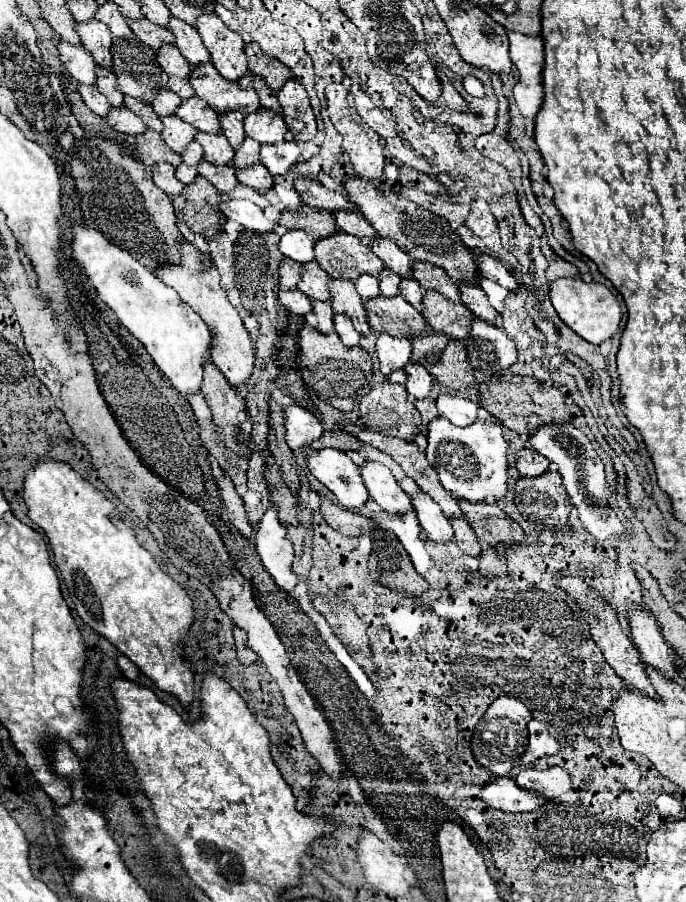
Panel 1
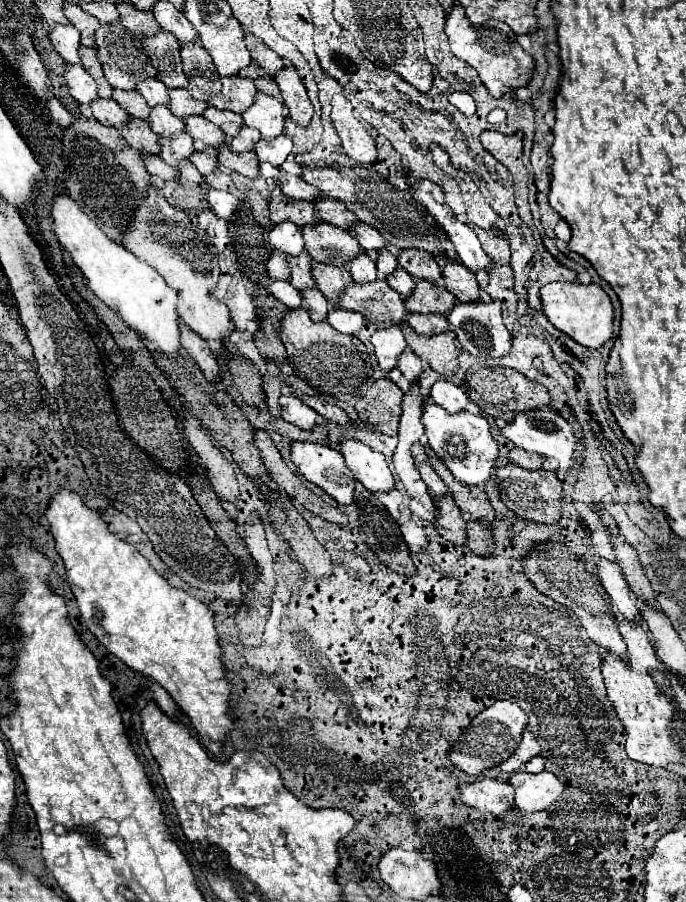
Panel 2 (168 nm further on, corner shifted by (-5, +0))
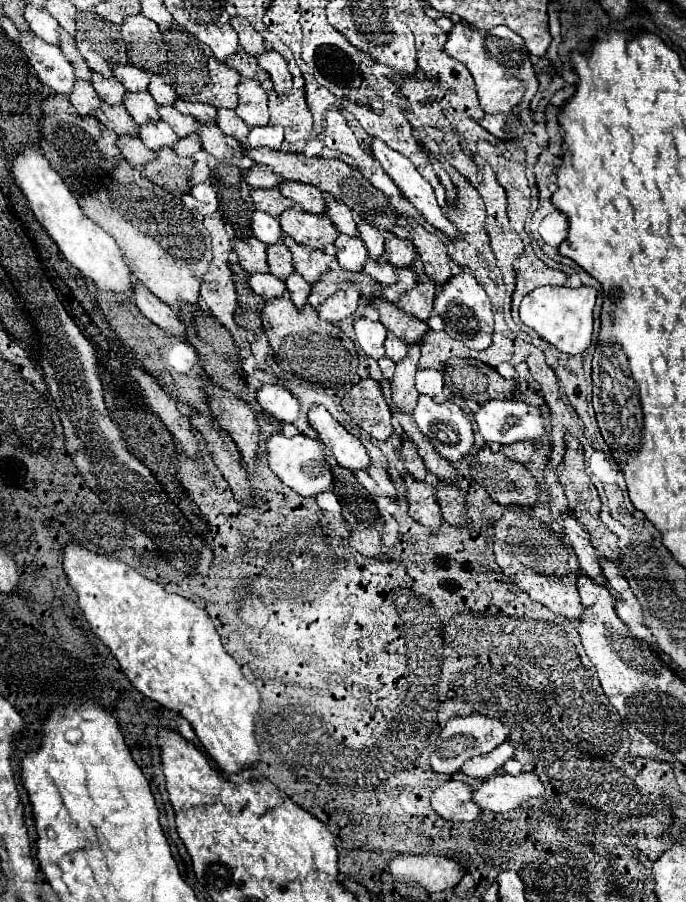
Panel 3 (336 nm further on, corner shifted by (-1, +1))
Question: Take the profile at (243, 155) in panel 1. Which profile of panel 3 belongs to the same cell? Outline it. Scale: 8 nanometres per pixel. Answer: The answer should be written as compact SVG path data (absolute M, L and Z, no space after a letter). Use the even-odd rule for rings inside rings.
M218 109L218 117L216 117L216 125L230 137L244 141L244 137L248 135L248 127L246 123L230 109Z

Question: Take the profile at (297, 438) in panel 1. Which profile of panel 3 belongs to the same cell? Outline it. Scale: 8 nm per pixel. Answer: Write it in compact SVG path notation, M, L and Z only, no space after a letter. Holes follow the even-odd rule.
M262 385L256 391L256 401L266 413L282 423L294 423L300 413L300 403L282 385Z

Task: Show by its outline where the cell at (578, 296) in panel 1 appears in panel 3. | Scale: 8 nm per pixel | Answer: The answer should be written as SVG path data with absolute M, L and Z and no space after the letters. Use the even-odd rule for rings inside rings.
M538 287L530 291L520 303L520 321L534 329L544 341L560 349L562 353L576 355L584 353L592 345L592 309L596 303L596 289L594 287Z

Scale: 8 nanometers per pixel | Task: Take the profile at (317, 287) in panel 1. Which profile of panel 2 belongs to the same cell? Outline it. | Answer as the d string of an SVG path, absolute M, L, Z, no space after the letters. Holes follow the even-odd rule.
M302 252L296 258L290 258L290 268L292 268L290 284L294 288L298 288L300 292L306 288L316 288L316 282L312 278L312 258L308 252Z

